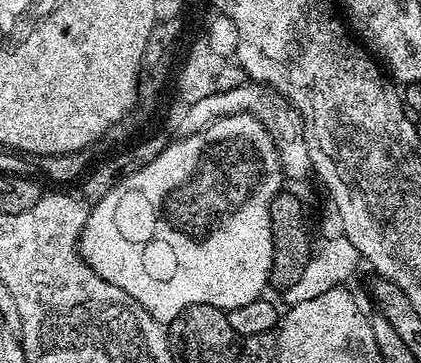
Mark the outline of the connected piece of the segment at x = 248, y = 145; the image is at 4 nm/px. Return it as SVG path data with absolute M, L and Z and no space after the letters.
M241 110L232 116L224 116L214 124L209 124L203 130L182 135L182 140L166 143L165 149L147 166L143 166L135 174L121 180L108 192L102 200L96 201L89 208L89 217L81 231L79 251L83 259L111 286L119 286L139 306L143 306L156 320L165 326L169 321L180 317L192 304L211 304L216 308L238 308L247 306L247 302L258 299L261 292L269 284L269 271L273 265L273 239L271 238L271 222L269 221L269 204L282 187L283 172L280 167L265 172L263 165L257 161L257 135L263 132L263 125L255 116L250 116L248 111Z

